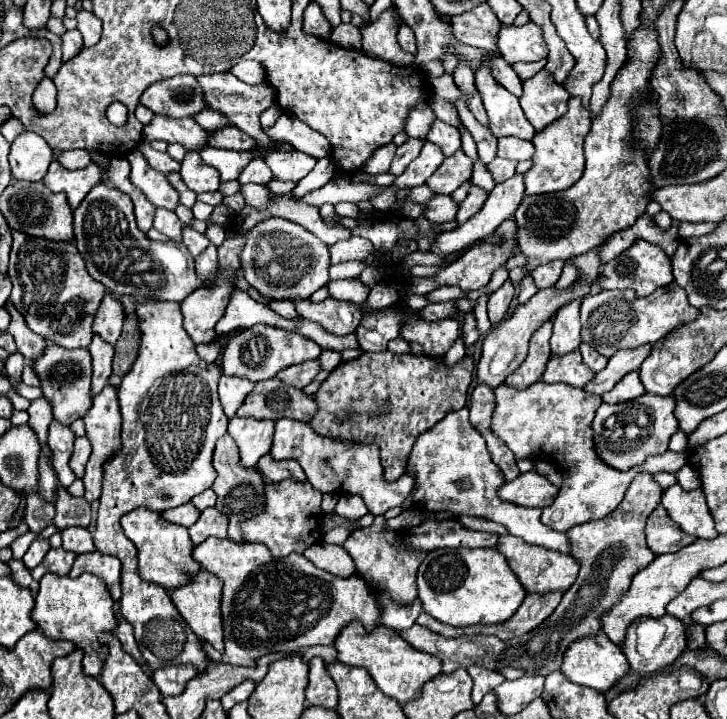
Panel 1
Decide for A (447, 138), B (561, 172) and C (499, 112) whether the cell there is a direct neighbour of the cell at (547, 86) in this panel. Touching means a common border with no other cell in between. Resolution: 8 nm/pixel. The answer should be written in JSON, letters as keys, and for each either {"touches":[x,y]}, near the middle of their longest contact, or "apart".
{"A":"apart","B":{"touches":[558,117]},"C":{"touches":[526,115]}}

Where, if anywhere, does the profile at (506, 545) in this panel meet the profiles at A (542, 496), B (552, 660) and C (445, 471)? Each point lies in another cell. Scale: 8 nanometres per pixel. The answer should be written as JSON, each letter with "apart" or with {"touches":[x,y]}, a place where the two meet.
{"A":"apart","B":{"touches":[577,574]},"C":{"touches":[537,544]}}

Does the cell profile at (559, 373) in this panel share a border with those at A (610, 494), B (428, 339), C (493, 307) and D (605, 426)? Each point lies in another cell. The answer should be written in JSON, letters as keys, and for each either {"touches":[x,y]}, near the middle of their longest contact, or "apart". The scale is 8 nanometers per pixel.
{"A":{"touches":[561,382]},"B":"apart","C":"apart","D":"apart"}

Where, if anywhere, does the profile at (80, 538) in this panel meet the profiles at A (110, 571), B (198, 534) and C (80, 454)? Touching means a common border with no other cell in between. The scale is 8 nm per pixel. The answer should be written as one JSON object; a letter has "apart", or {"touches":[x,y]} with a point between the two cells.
{"A":{"touches":[86,552]},"B":"apart","C":"apart"}

